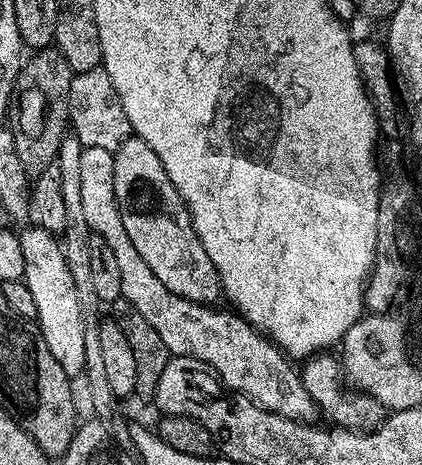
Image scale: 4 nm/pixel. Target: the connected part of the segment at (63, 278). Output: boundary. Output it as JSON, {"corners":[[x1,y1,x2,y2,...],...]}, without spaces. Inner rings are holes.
{"corners":[[30,226,18,233,23,249,24,274,22,279,35,301,37,325,41,329,44,341,57,364,61,365,70,378,82,375,86,369,85,326,78,305,73,276,64,254,64,247,58,237,38,226]]}

